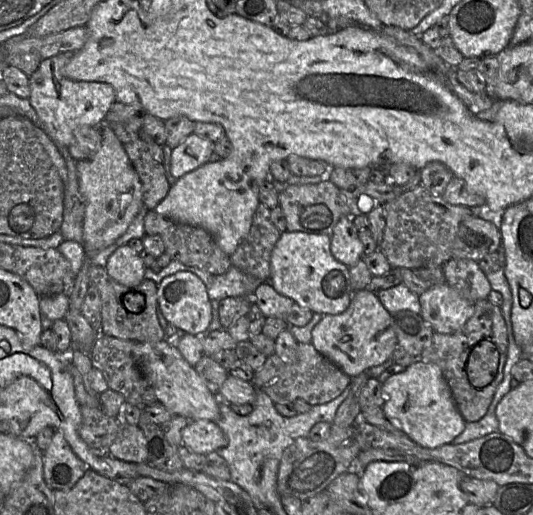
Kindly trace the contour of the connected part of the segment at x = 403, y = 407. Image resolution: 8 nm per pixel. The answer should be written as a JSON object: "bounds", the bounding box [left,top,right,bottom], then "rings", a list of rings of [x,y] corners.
{"bounds":[382,358,467,448],"rings":[[[421,358],[416,359],[404,371],[393,374],[382,383],[382,409],[417,444],[426,448],[451,444],[464,431],[467,422],[456,406],[441,368]]]}

